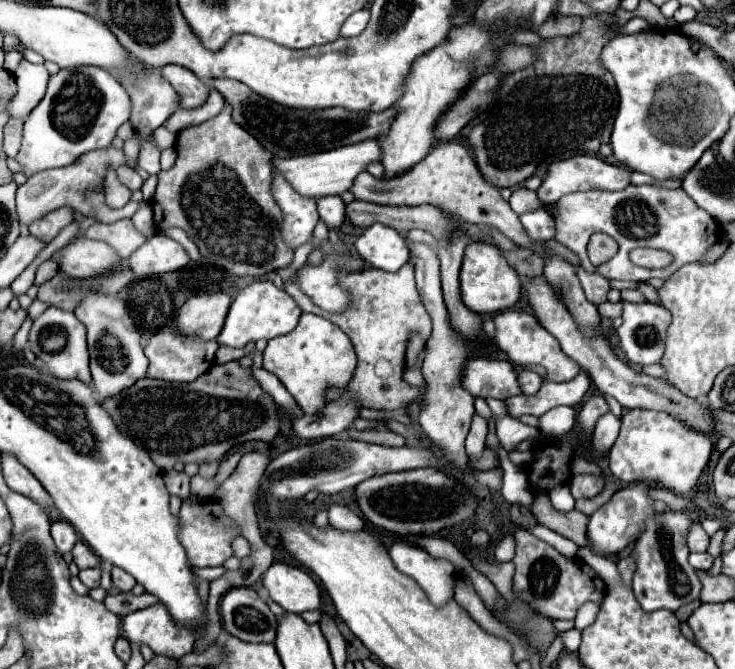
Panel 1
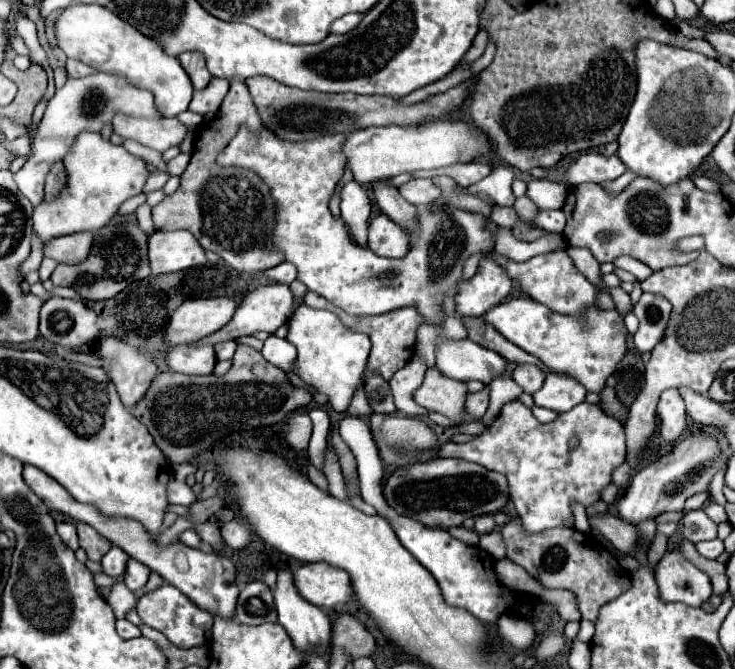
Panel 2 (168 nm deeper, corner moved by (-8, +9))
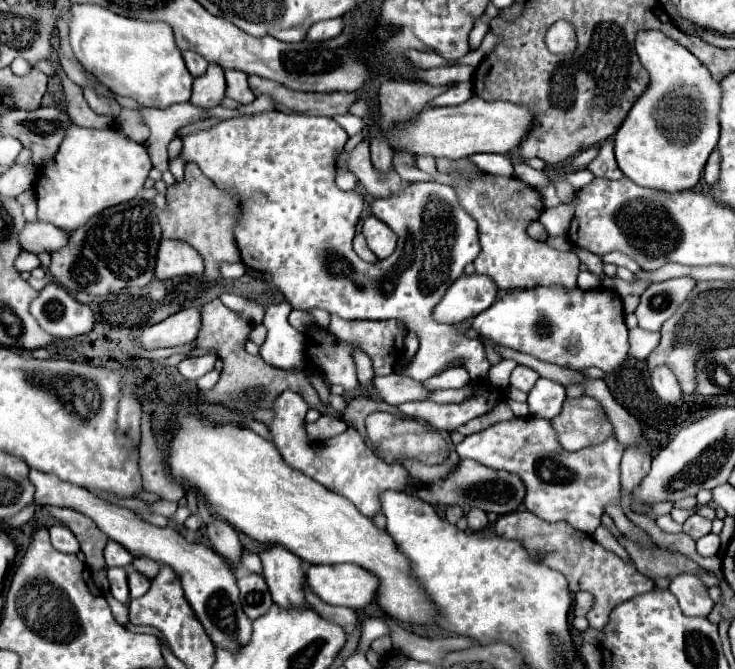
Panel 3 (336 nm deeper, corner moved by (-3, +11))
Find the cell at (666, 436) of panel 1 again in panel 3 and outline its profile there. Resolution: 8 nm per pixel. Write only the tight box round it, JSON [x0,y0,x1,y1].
[652,365,680,405]

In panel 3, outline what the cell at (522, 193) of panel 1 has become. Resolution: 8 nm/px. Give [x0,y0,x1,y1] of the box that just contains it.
[538,185,560,207]

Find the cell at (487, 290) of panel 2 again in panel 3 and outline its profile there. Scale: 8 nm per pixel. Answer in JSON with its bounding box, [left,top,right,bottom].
[432,275,496,325]

